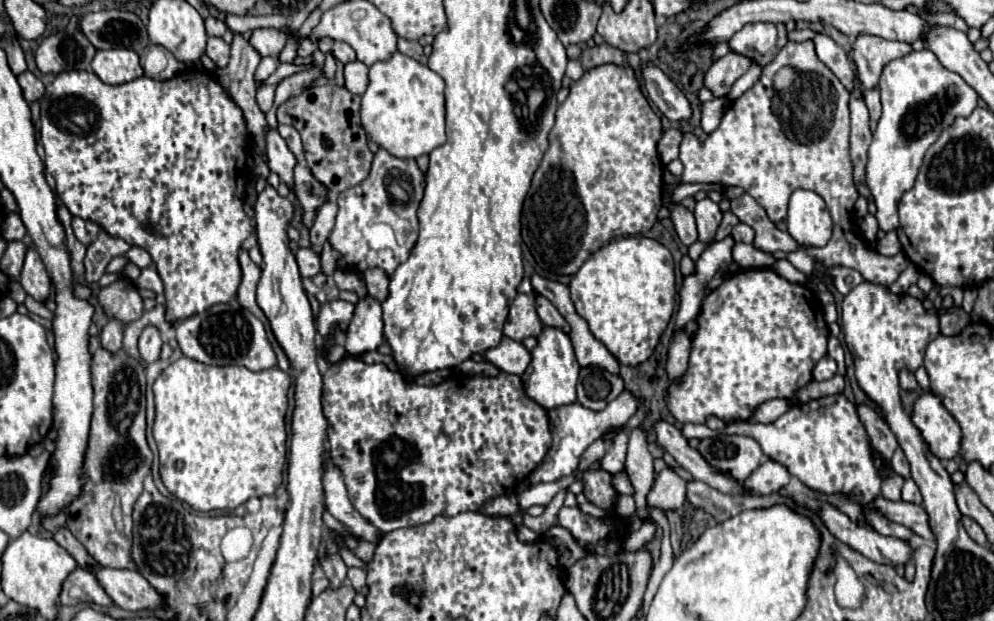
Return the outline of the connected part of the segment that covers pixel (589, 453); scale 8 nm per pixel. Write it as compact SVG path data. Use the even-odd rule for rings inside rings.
M596 440L594 444L590 444L590 446L586 448L586 452L582 454L582 458L580 458L578 472L584 472L594 460L600 460L604 454L606 454L606 444L604 444L602 440Z

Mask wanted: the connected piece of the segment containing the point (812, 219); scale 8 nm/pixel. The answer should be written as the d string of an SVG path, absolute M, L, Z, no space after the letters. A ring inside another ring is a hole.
M796 190L788 206L788 234L802 246L820 248L832 236L832 218L824 200L812 190Z

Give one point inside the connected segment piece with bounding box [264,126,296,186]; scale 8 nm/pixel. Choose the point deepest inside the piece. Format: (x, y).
(280, 159)

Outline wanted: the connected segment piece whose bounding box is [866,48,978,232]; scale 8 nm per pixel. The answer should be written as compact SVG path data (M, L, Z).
M924 48L884 66L880 76L880 96L882 116L868 148L866 186L870 188L876 204L880 230L890 232L898 228L900 198L908 192L908 188L912 188L928 146L954 122L954 118L968 116L976 108L978 94L956 72L946 70L938 58Z

